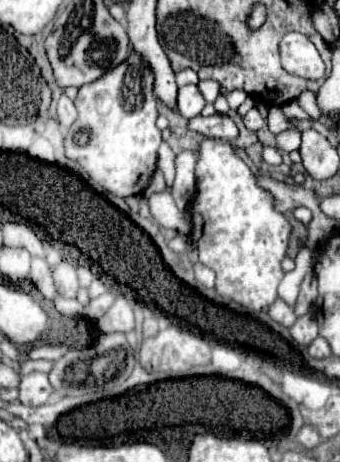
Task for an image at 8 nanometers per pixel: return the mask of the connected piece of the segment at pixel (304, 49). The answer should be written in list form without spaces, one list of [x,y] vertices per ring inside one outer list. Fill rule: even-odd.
[[[288,32],[280,42],[280,56],[286,72],[308,80],[324,78],[324,62],[308,36]]]

